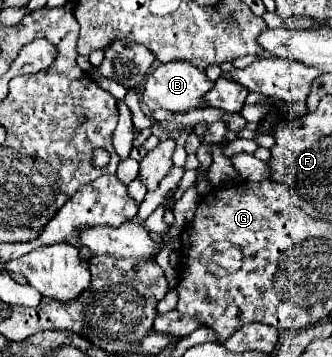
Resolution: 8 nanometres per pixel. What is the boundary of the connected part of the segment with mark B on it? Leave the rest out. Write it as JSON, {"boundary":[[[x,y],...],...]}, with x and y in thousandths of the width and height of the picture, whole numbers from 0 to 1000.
{"boundary":[[[509,174],[509,179],[485,179],[479,190],[467,190],[461,207],[443,213],[425,280],[455,308],[485,303],[485,308],[503,308],[503,314],[569,314],[569,308],[623,297],[611,269],[623,263],[630,246],[642,246],[642,230],[617,213],[617,202],[593,196],[569,174]]]}

